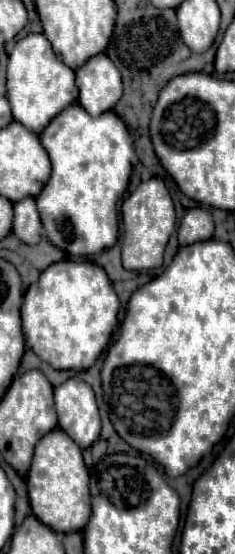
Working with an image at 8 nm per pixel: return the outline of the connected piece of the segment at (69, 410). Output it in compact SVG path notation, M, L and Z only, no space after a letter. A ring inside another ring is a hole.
M69 378L55 388L55 408L59 428L65 430L79 448L89 448L99 432L101 418L91 386L79 378Z

